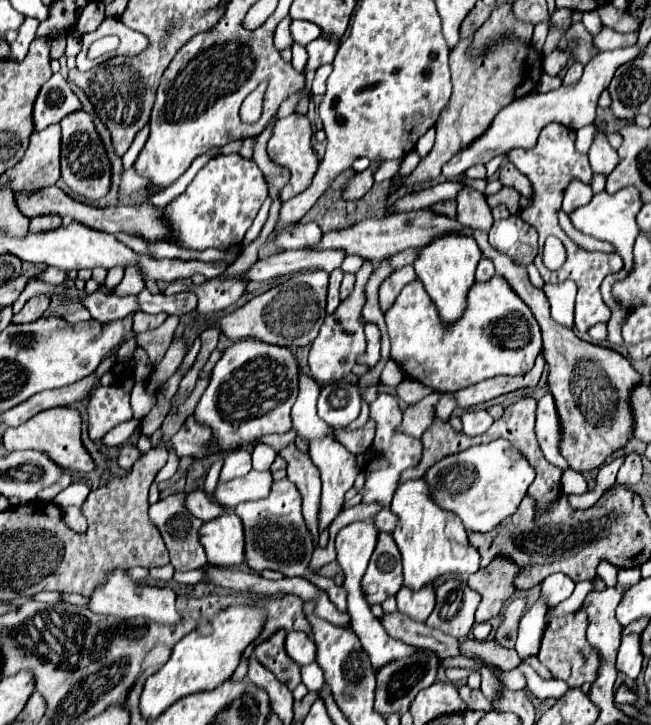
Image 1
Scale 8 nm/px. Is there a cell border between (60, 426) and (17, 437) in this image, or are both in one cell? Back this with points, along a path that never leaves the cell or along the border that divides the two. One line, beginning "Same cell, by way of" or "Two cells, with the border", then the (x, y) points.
Same cell, by way of (38, 431)

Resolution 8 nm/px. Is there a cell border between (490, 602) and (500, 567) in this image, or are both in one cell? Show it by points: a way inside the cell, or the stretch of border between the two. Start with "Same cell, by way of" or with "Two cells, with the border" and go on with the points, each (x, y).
Same cell, by way of (493, 585)

